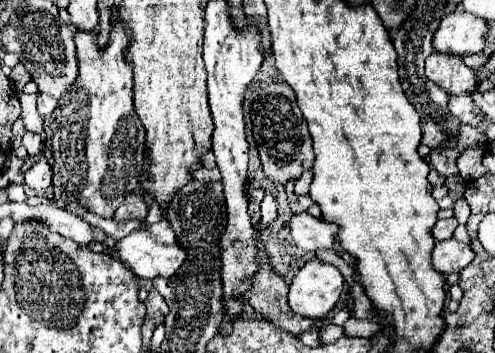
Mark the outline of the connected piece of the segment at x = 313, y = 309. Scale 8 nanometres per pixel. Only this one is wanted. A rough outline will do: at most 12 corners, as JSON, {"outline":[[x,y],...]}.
{"outline":[[313,258],[289,284],[289,308],[321,320],[335,308],[341,272]]}

